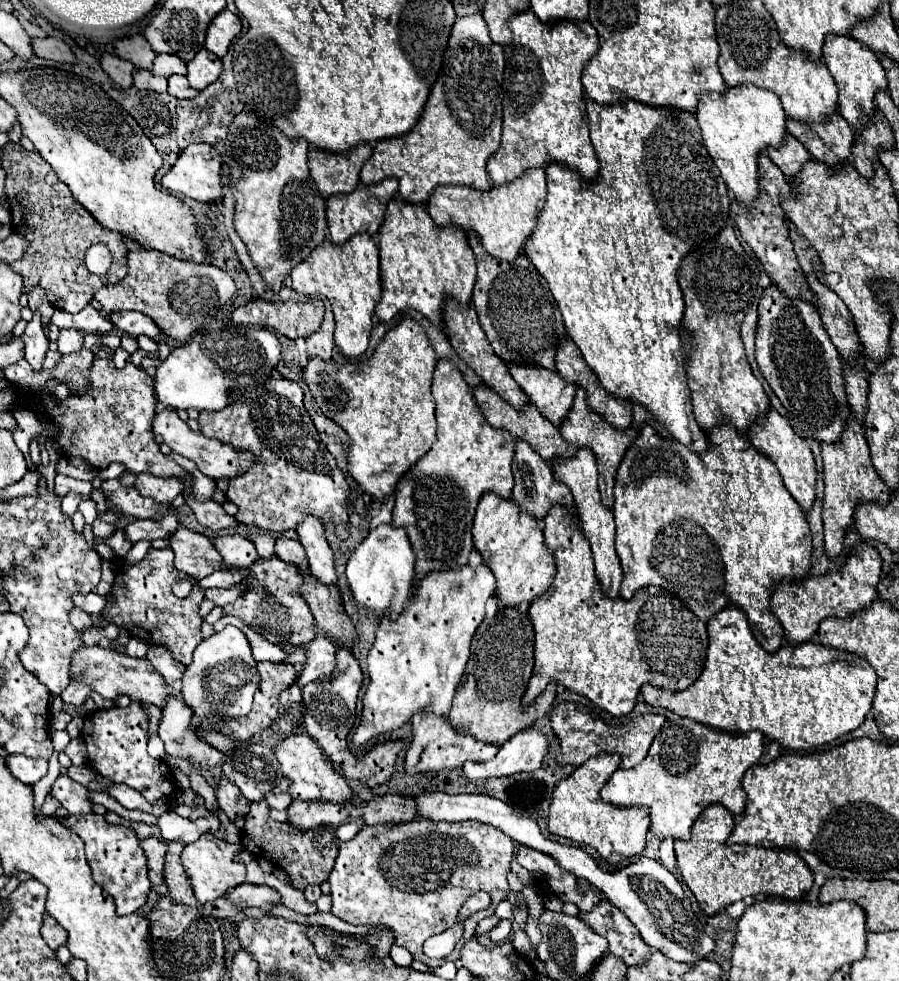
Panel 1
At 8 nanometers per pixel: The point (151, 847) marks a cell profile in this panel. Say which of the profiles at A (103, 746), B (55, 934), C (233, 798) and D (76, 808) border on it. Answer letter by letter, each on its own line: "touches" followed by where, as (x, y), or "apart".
A: apart
B: apart
C: apart
D: apart

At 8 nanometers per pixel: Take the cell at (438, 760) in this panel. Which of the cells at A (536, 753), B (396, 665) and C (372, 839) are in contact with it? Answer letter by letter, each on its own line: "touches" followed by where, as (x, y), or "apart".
A: touches (482, 762)
B: touches (430, 710)
C: apart

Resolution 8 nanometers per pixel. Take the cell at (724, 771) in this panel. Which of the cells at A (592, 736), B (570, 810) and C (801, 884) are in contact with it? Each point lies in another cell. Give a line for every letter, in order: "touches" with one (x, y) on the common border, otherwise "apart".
A: touches (647, 752)
B: touches (623, 806)
C: touches (700, 814)

